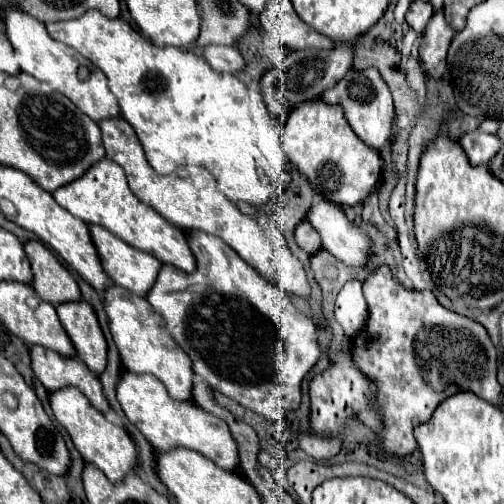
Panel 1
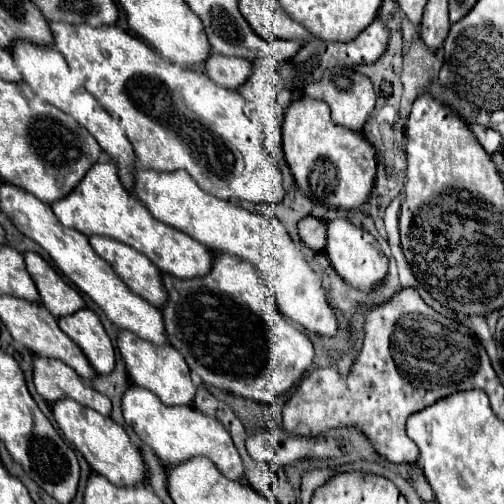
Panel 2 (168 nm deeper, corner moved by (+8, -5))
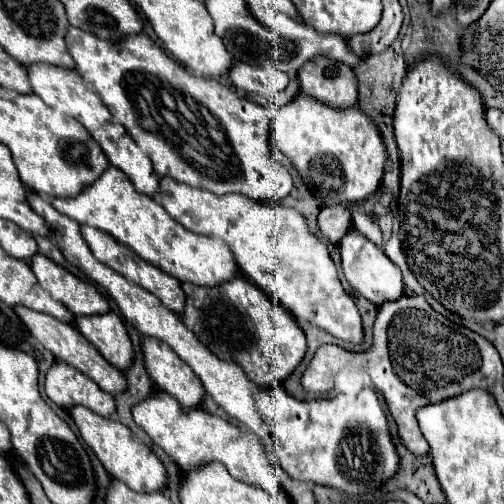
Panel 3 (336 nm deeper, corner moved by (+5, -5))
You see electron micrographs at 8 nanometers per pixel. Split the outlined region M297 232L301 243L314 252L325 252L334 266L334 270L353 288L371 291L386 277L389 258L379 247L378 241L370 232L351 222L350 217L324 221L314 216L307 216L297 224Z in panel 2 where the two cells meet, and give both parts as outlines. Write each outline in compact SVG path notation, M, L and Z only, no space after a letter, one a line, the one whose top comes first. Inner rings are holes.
M307 216L297 224L297 232L301 243L314 252L323 252L326 245L327 230L324 219Z
M350 217L325 221L325 228L327 236L323 252L330 258L334 270L353 288L366 292L375 289L377 284L386 277L389 263L389 258L379 247L376 238L370 232L366 232L362 226L353 224Z

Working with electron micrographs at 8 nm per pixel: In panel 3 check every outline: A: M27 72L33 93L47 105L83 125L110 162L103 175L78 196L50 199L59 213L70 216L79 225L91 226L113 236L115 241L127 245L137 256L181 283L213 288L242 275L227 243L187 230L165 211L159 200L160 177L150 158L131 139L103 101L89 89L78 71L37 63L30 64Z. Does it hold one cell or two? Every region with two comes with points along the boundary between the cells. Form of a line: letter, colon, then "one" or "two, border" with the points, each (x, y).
A: two, border (110, 165), (113, 164), (118, 167), (140, 193), (158, 198)

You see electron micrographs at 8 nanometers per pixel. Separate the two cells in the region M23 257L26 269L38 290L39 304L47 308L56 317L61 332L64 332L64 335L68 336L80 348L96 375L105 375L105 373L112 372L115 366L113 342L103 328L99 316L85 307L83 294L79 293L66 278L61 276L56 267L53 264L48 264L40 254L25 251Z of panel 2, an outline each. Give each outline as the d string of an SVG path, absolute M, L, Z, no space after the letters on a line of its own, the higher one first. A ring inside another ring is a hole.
M25 251L23 257L38 290L39 304L47 308L56 319L85 307L83 294L62 277L53 264L48 264L40 254L32 251Z
M82 307L74 314L58 318L57 323L61 332L83 352L96 375L112 372L115 348L95 312Z

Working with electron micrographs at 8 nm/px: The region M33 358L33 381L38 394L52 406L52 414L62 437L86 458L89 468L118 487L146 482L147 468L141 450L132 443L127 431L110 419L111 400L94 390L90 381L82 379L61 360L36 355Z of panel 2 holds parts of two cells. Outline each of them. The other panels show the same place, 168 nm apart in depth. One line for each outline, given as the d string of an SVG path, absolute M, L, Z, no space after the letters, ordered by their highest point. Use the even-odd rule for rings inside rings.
M34 356L34 386L38 394L49 402L72 399L78 404L95 410L101 416L110 417L112 402L94 387L90 381L82 379L70 366L58 359Z
M63 399L53 402L52 414L56 426L76 452L81 453L89 468L97 474L107 478L118 487L128 487L146 482L146 472L141 450L131 441L127 431L116 424L110 417L101 416L95 410L87 408L72 399Z

